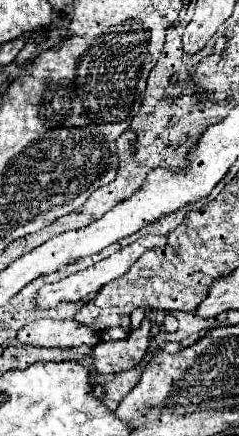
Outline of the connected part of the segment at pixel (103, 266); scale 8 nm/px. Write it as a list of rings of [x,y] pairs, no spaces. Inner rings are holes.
[[[144,235],[144,237],[140,237],[138,241],[134,241],[134,243],[126,245],[126,247],[122,247],[120,251],[112,253],[110,257],[98,261],[96,265],[92,265],[92,267],[88,267],[88,269],[84,269],[84,271],[78,271],[78,273],[74,273],[74,275],[70,275],[70,277],[66,277],[66,279],[62,279],[62,281],[58,281],[58,283],[46,283],[46,285],[42,285],[42,287],[38,289],[38,293],[36,293],[36,297],[34,297],[34,303],[36,303],[38,309],[52,309],[52,307],[56,307],[58,303],[72,303],[72,301],[80,301],[82,297],[94,295],[102,285],[110,283],[112,279],[122,277],[122,275],[130,269],[130,265],[132,265],[144,251],[148,251],[148,249],[152,249],[152,247],[156,247],[156,245],[164,245],[164,243],[166,243],[166,237],[164,237],[164,235]]]

